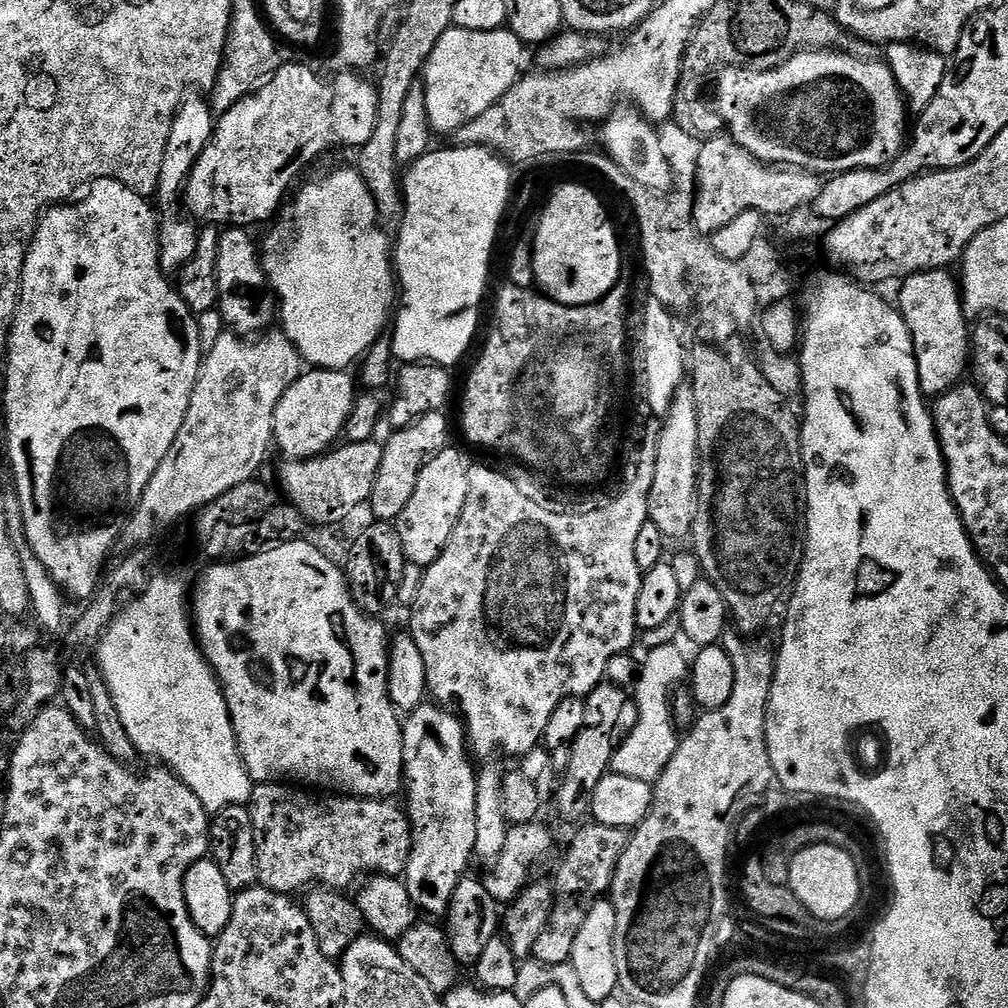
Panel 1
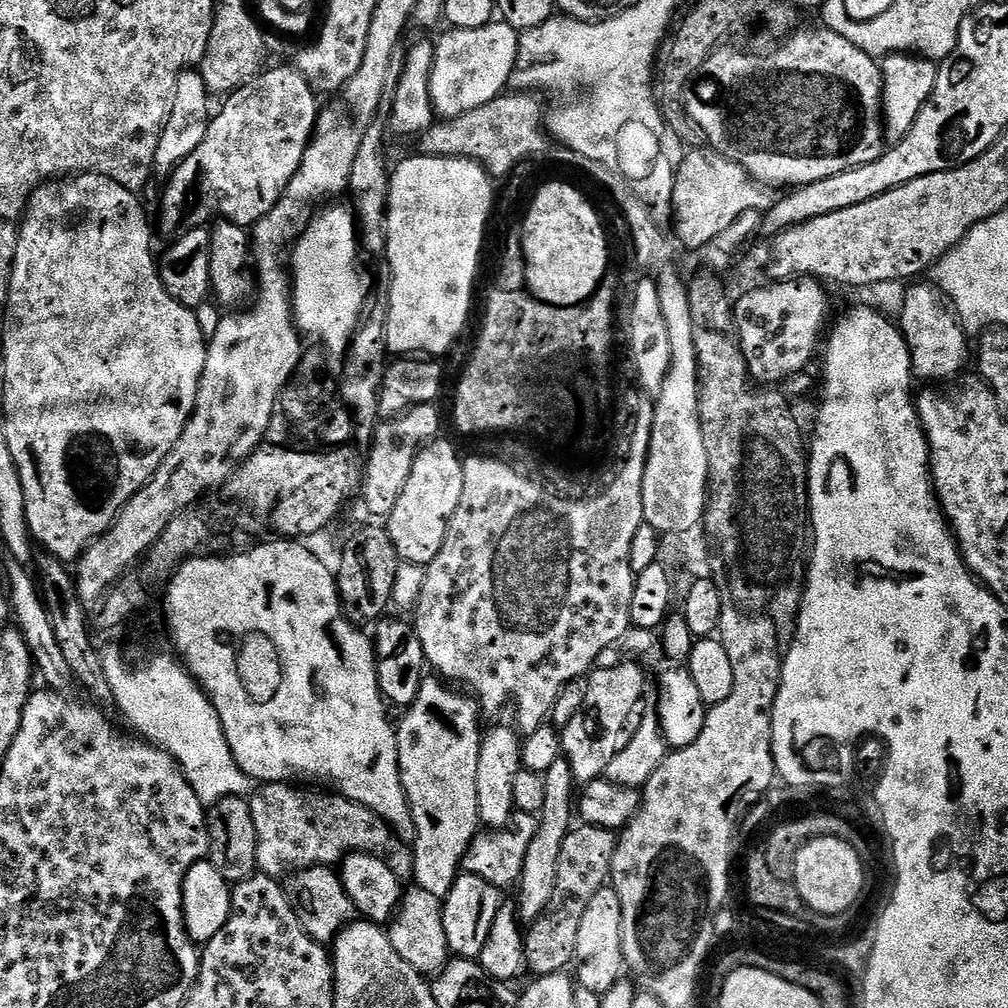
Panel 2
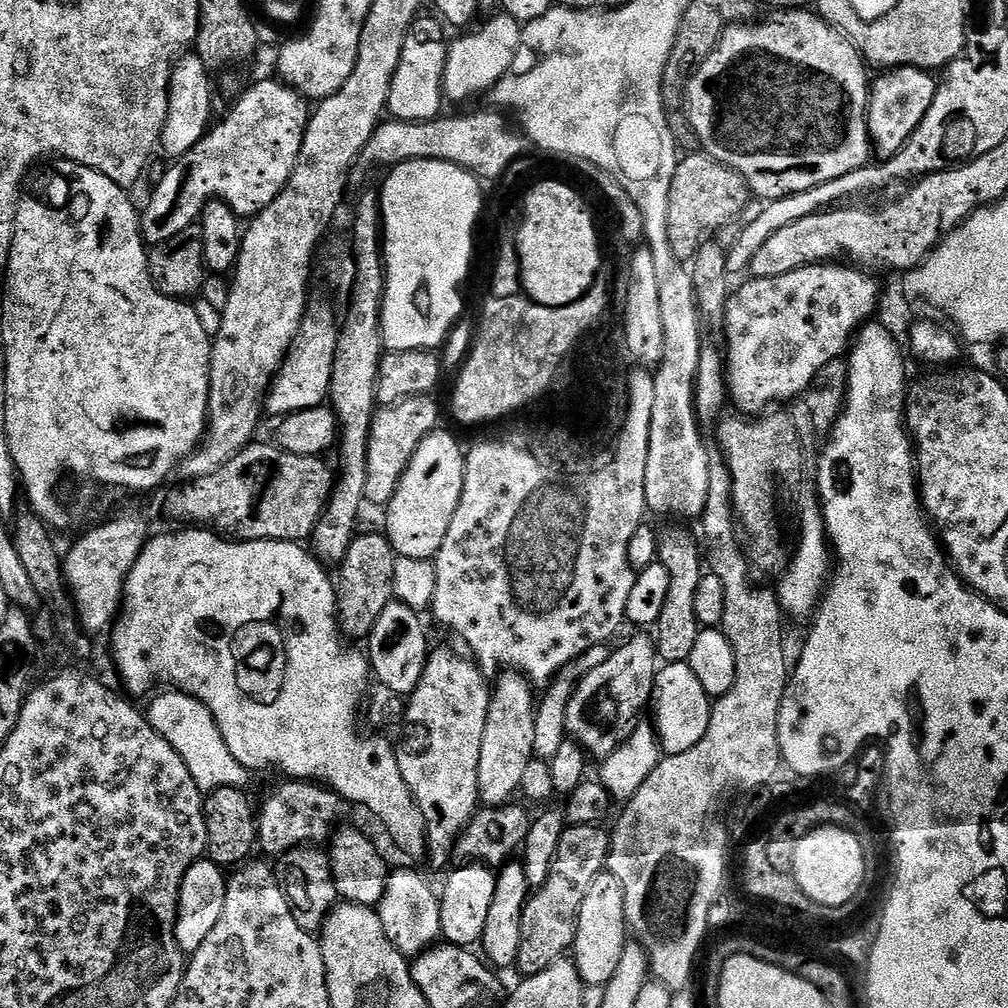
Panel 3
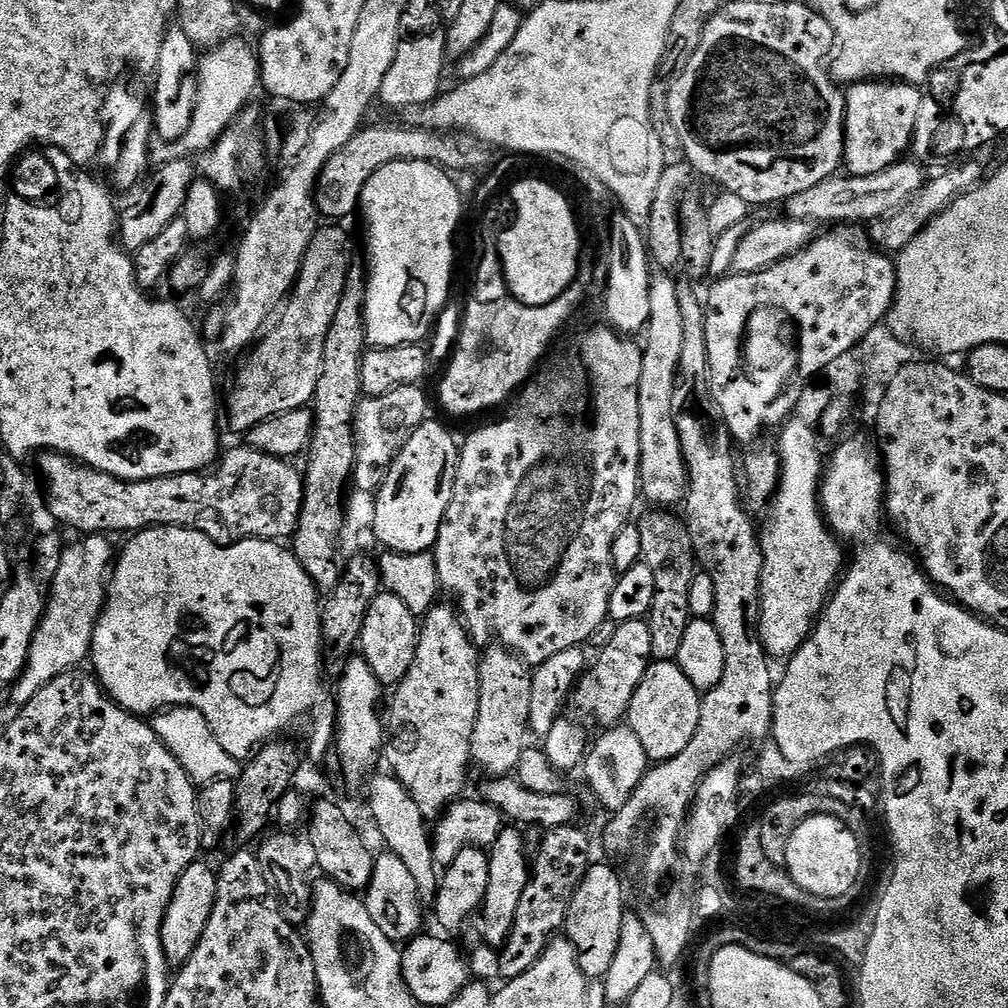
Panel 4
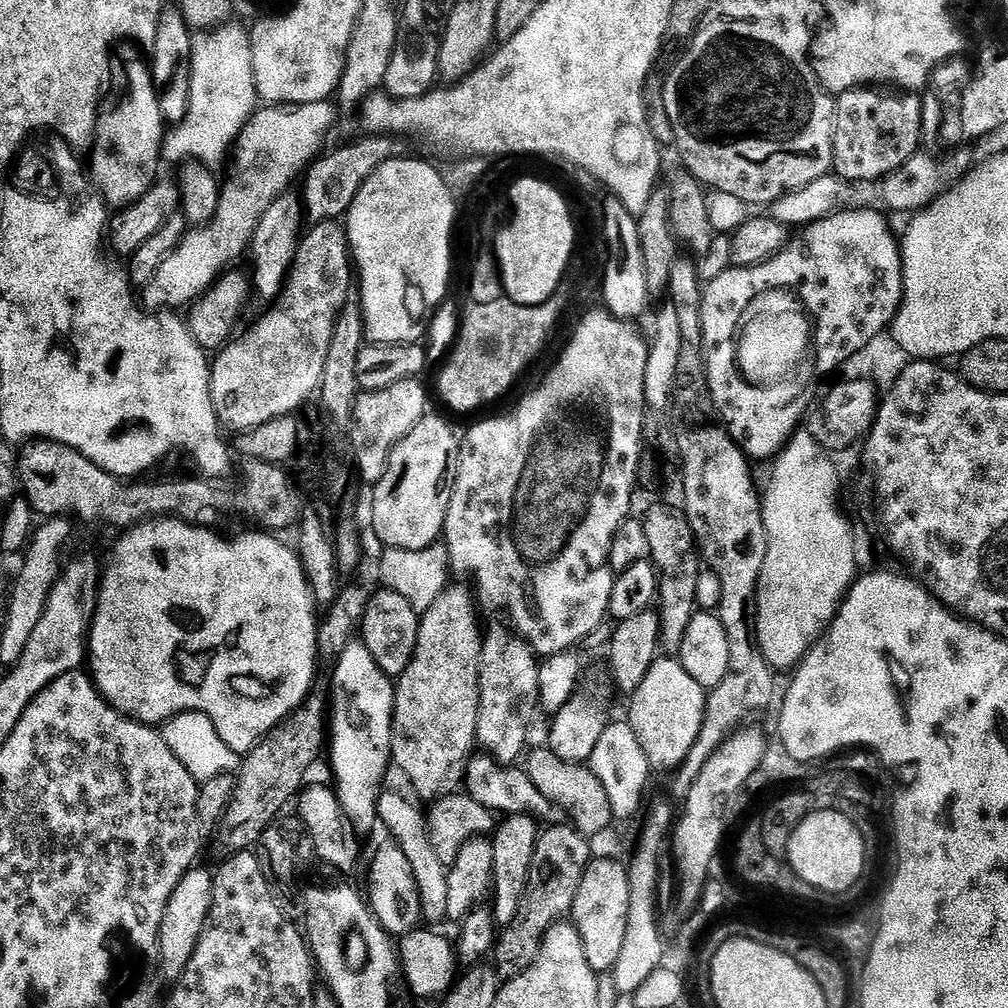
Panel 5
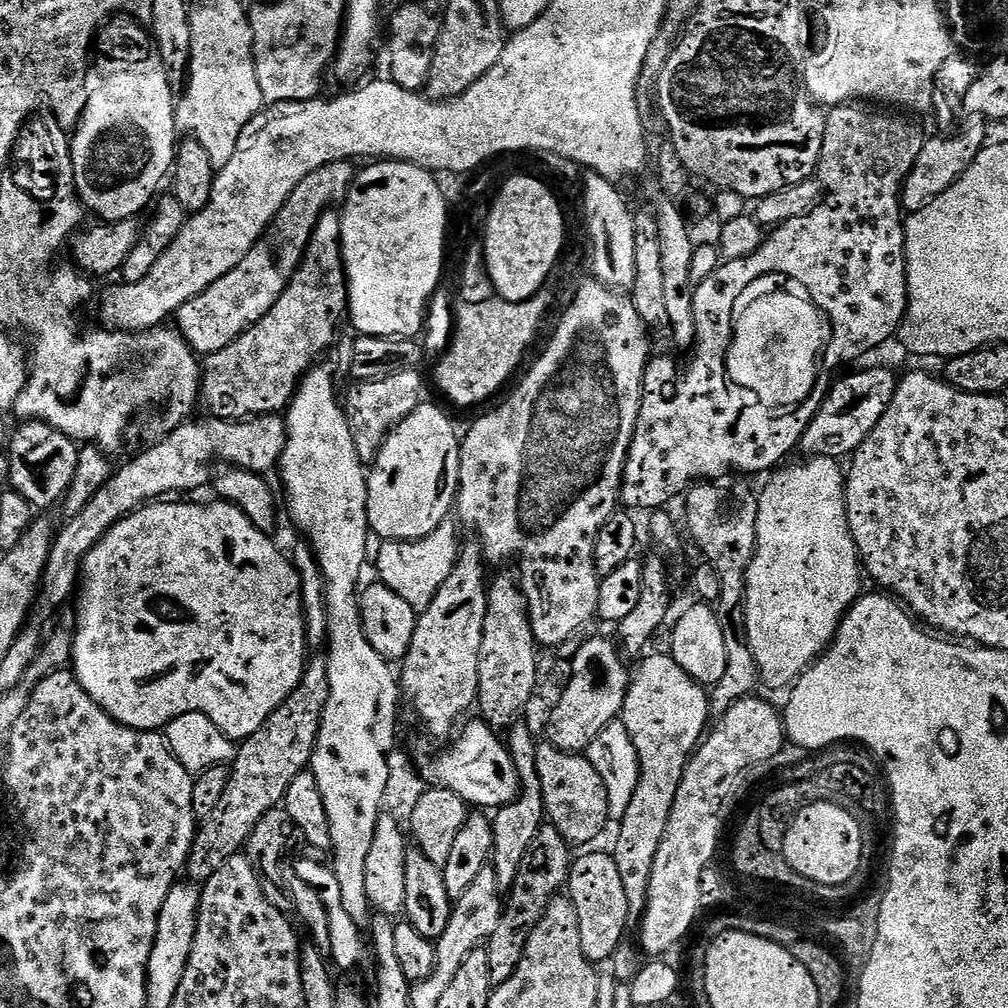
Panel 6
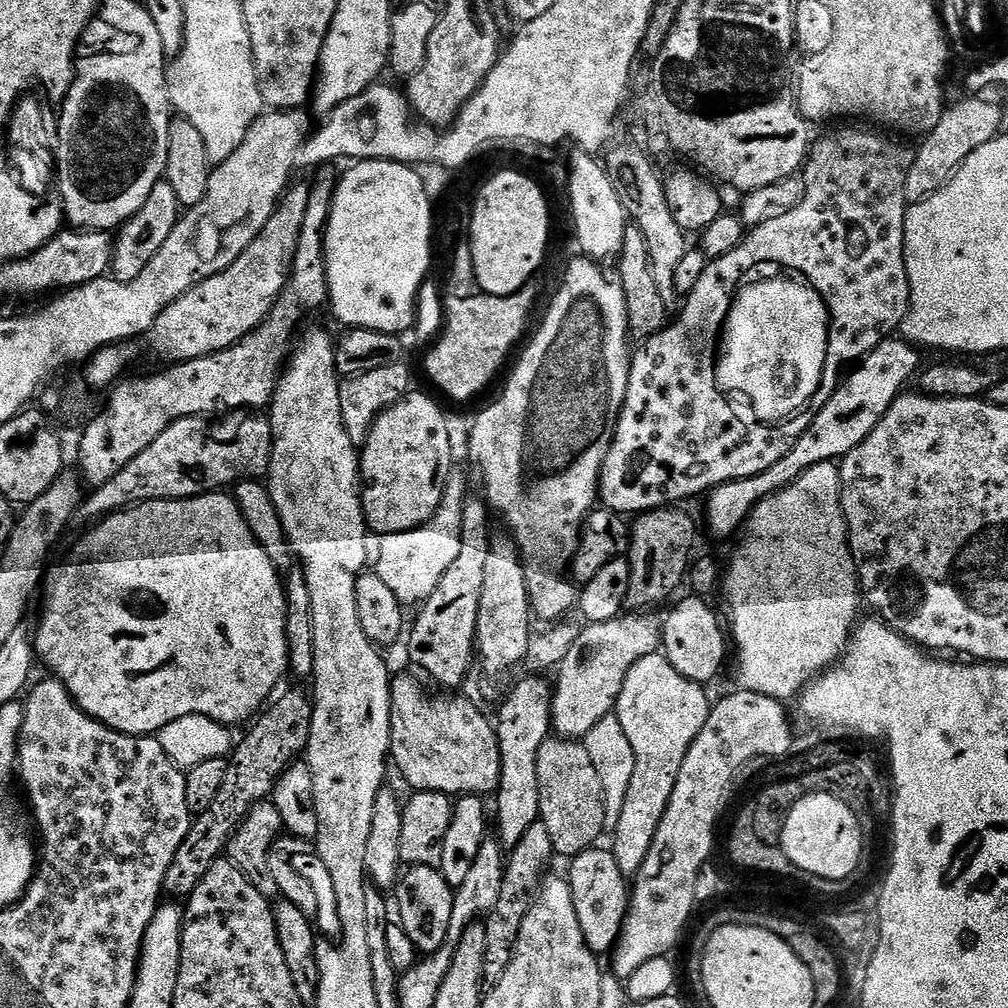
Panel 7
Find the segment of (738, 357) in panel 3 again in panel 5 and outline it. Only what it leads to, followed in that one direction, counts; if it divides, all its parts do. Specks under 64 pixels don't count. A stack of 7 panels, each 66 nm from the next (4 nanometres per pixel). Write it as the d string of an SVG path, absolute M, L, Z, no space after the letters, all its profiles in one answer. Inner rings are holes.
M875 207L866 208L849 208L833 212L831 216L825 220L819 220L813 224L807 225L803 229L802 235L804 240L789 239L784 245L784 249L777 256L771 256L769 260L764 260L760 264L756 264L753 268L734 268L729 266L725 272L718 274L718 278L712 280L703 287L702 302L702 340L704 352L704 375L705 387L708 388L712 384L712 376L736 376L736 368L732 368L732 347L734 346L734 330L738 330L740 323L739 316L742 314L743 308L748 305L748 296L752 296L752 292L760 292L760 288L768 288L768 284L800 284L800 288L804 288L804 296L808 296L808 304L812 308L812 312L816 312L816 321L814 321L814 347L816 350L816 370L817 373L832 372L840 370L846 360L858 354L864 347L869 346L876 336L883 333L885 329L891 325L896 319L896 311L900 308L900 304L904 300L904 260L900 257L901 245L898 243L898 236L892 233L892 228L888 225L889 217L883 211L877 210Z

